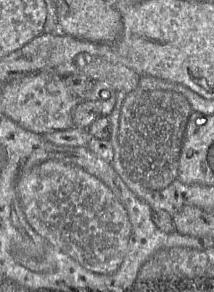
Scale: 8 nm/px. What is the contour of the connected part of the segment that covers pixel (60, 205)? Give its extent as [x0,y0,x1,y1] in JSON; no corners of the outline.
[17,160,132,274]

